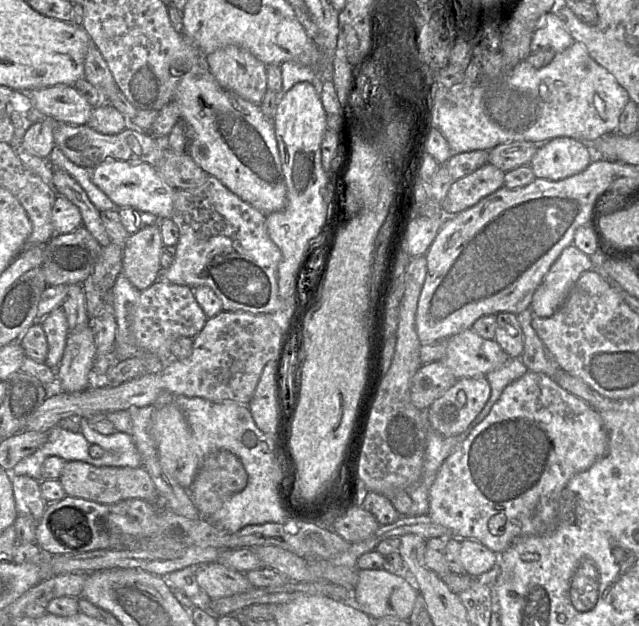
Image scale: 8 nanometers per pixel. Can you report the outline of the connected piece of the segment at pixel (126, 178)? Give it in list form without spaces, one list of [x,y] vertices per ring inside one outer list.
[[[107,157],[95,168],[88,170],[91,170],[93,183],[112,200],[116,207],[135,208],[155,215],[159,220],[172,219],[176,190],[169,186],[151,165]]]

